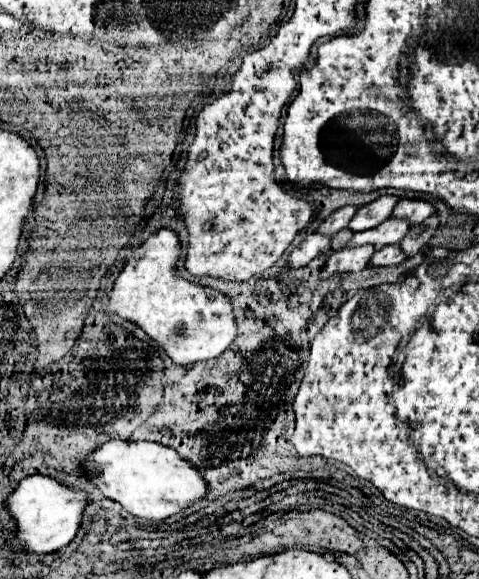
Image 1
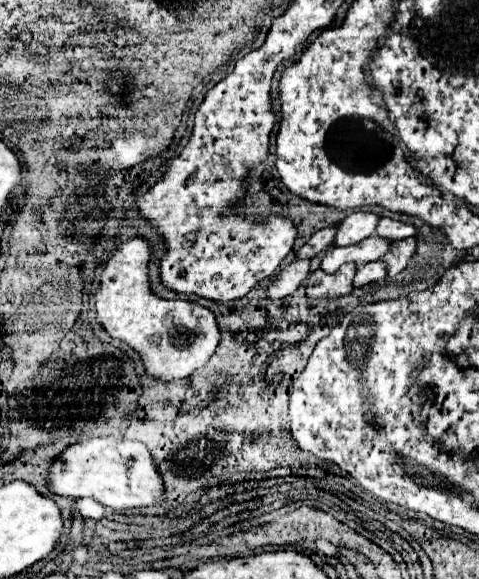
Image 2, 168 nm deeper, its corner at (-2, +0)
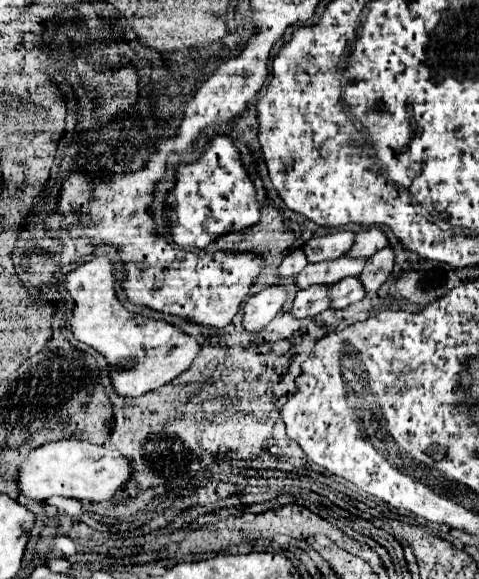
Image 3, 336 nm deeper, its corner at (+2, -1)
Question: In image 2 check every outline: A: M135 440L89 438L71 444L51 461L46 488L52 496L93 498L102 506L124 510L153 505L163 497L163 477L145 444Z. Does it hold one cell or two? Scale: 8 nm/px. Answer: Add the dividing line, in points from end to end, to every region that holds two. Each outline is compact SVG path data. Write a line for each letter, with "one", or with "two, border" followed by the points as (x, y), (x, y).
A: one

